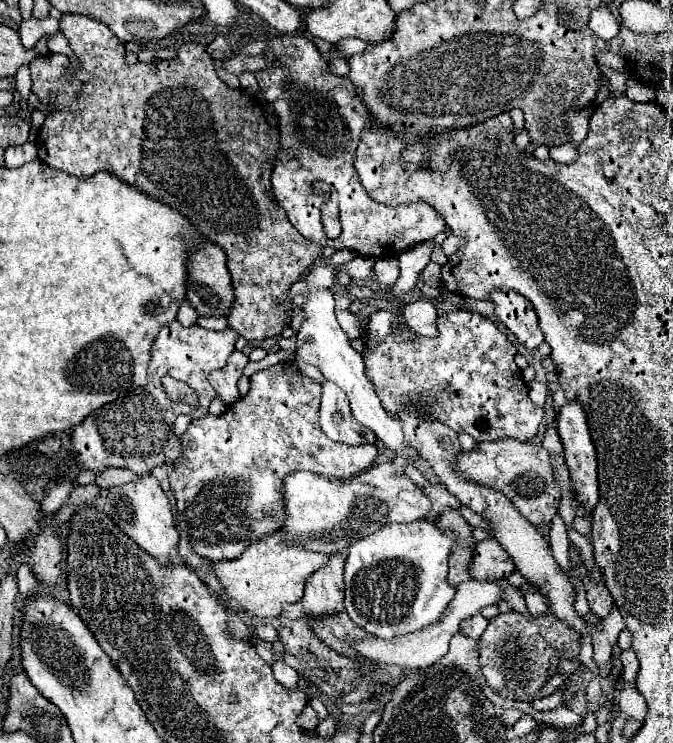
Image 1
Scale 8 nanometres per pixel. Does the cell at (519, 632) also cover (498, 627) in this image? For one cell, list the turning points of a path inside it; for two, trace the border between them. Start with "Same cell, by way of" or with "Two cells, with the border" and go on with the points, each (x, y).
Same cell, by way of (508, 629)

